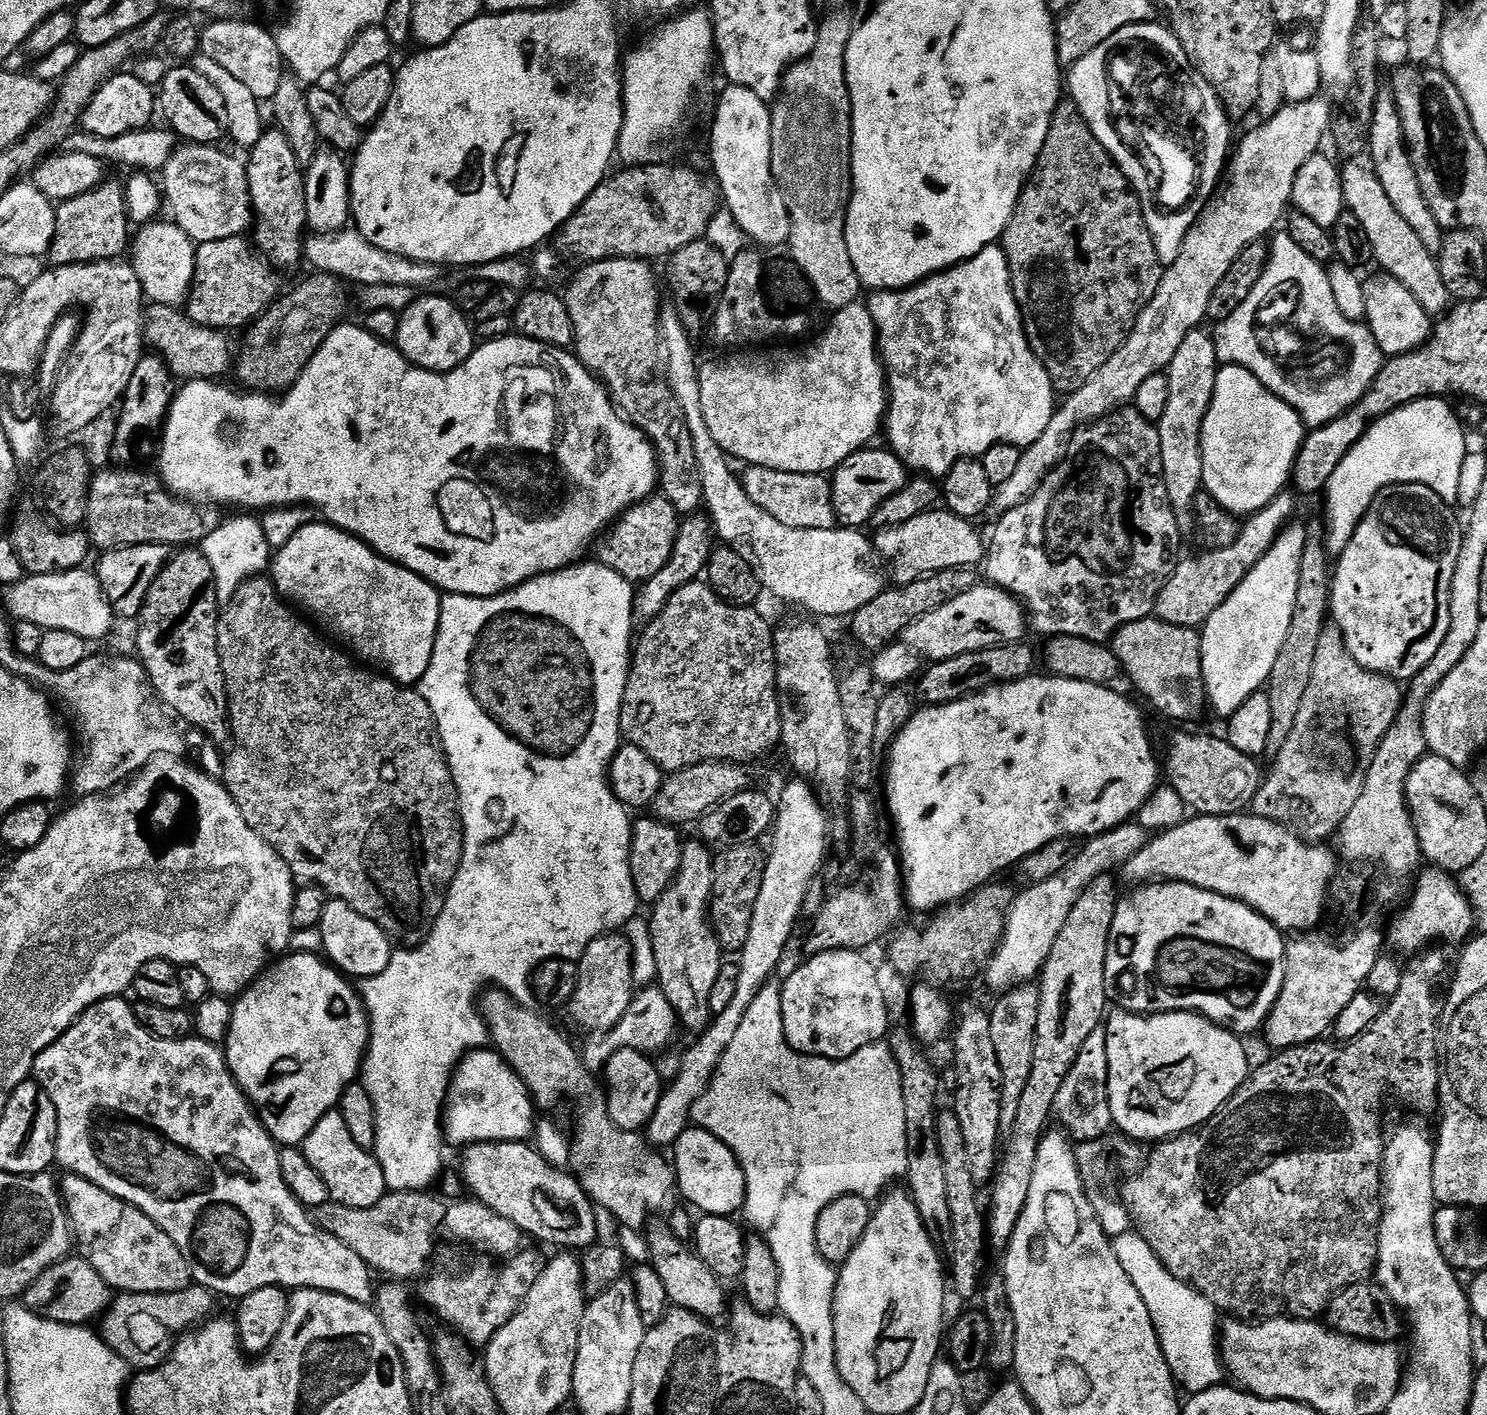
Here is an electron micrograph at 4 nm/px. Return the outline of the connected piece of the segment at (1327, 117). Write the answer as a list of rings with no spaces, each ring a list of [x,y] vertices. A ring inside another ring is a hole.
[[[1316,95],[1312,100],[1300,103],[1287,103],[1278,114],[1267,117],[1263,121],[1261,128],[1256,128],[1253,132],[1248,132],[1240,140],[1240,145],[1235,145],[1230,156],[1230,167],[1227,169],[1228,189],[1209,203],[1200,214],[1200,219],[1192,226],[1185,235],[1178,250],[1178,256],[1172,265],[1165,267],[1164,277],[1150,302],[1142,310],[1134,330],[1128,335],[1128,341],[1110,358],[1110,362],[1104,363],[1095,372],[1094,378],[1090,378],[1080,387],[1077,392],[1071,393],[1068,400],[1059,405],[1053,411],[1050,418],[1050,426],[1037,438],[1034,443],[1023,449],[1018,467],[1008,482],[1004,482],[995,489],[993,495],[993,507],[1000,512],[1012,509],[1021,501],[1028,499],[1036,492],[1037,486],[1045,479],[1051,469],[1064,459],[1067,452],[1069,440],[1072,433],[1077,428],[1091,424],[1094,420],[1101,420],[1110,412],[1115,412],[1117,408],[1131,405],[1135,401],[1138,390],[1142,387],[1142,382],[1152,375],[1163,373],[1171,366],[1171,360],[1186,336],[1192,331],[1199,329],[1202,322],[1205,323],[1210,306],[1210,298],[1214,295],[1214,290],[1218,290],[1218,285],[1222,283],[1222,278],[1226,278],[1226,273],[1230,271],[1230,266],[1234,266],[1234,258],[1246,250],[1246,246],[1259,244],[1269,234],[1277,231],[1276,223],[1285,219],[1286,213],[1292,204],[1292,191],[1294,190],[1294,178],[1298,178],[1298,170],[1306,166],[1306,162],[1321,151],[1320,143],[1324,136],[1329,135],[1330,125],[1333,123],[1332,108],[1323,100],[1323,95]]]

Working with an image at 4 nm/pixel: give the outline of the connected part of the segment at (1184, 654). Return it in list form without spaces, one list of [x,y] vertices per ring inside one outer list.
[[[1155,618],[1130,622],[1122,626],[1110,641],[1112,653],[1118,658],[1123,675],[1132,679],[1132,684],[1161,712],[1172,720],[1196,720],[1209,707],[1208,692],[1204,688],[1202,674],[1202,650],[1200,649],[1200,632],[1194,628],[1170,626]]]

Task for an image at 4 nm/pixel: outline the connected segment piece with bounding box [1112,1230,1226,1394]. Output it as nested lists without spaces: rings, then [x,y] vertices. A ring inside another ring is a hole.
[[[1131,1230],[1112,1240],[1112,1249],[1122,1262],[1122,1270],[1134,1282],[1158,1334],[1162,1354],[1172,1371],[1177,1385],[1185,1388],[1185,1393],[1195,1394],[1223,1385],[1226,1380],[1226,1369],[1220,1359],[1218,1347],[1218,1310],[1198,1290],[1186,1282],[1174,1278],[1166,1266],[1150,1250],[1150,1246],[1140,1237],[1140,1233]]]

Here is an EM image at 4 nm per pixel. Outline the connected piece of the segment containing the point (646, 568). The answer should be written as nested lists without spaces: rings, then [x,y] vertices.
[[[653,494],[647,500],[633,504],[621,512],[619,520],[607,529],[606,535],[598,544],[599,563],[633,582],[654,578],[654,574],[658,574],[658,570],[662,570],[672,556],[681,523],[676,507],[663,494]]]

